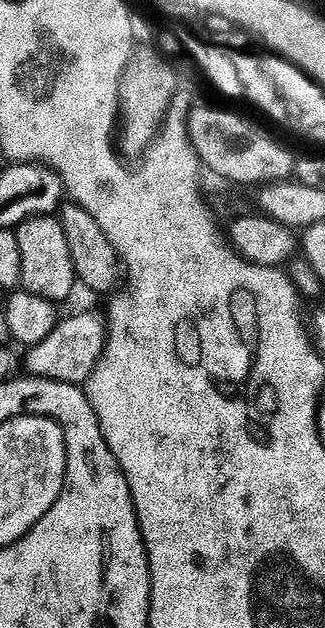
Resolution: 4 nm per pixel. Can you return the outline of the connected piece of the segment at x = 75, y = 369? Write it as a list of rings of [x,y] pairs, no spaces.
[[[73,313],[70,317],[62,316],[57,326],[43,343],[32,346],[29,353],[23,357],[23,365],[26,365],[28,376],[51,379],[68,385],[84,386],[89,380],[91,371],[99,363],[99,359],[105,350],[107,340],[107,321],[104,316],[97,313]]]

